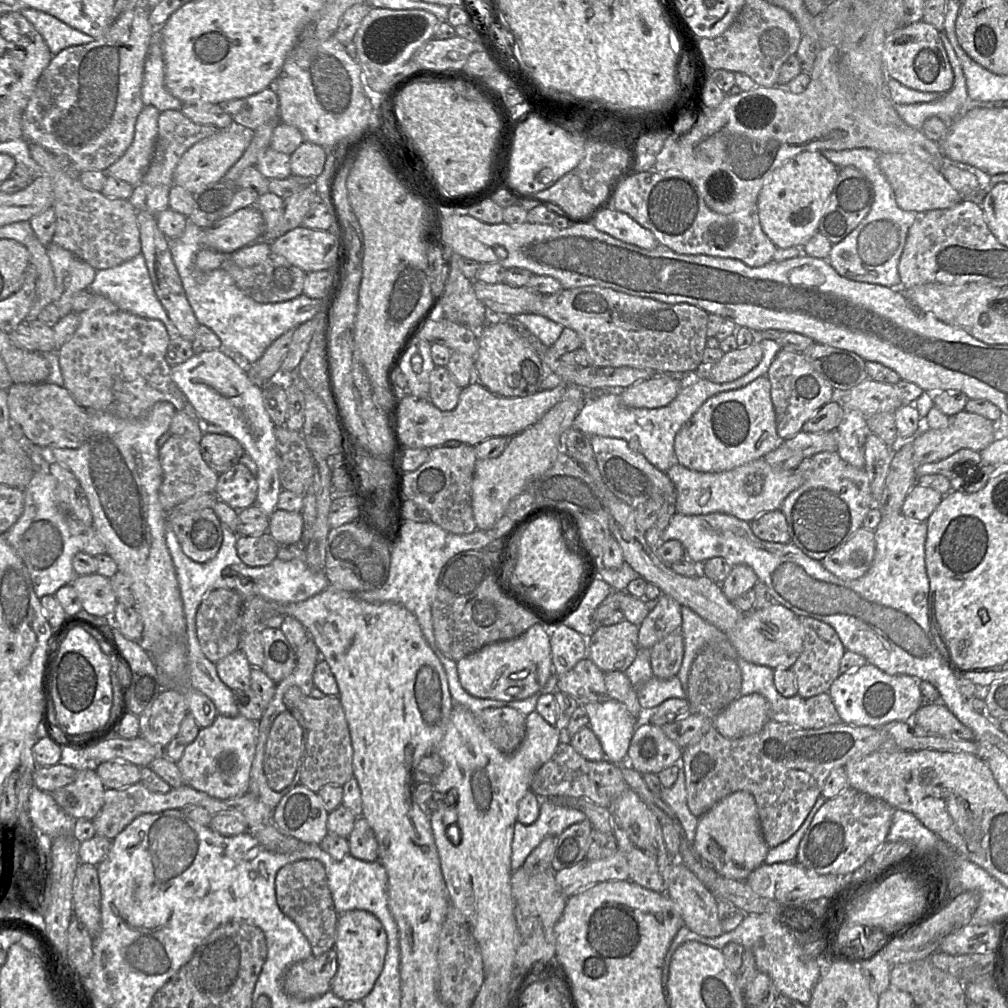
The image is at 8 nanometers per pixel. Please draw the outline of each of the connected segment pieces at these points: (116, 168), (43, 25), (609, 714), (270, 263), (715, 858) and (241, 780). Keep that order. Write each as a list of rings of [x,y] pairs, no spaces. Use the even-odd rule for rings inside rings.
[[[154,106],[142,108],[132,144],[118,161],[104,171],[106,177],[120,179],[133,187],[142,181],[153,159],[159,114]]]
[[[24,9],[20,13],[43,37],[53,56],[68,47],[80,46],[94,40],[47,13],[35,9]]]
[[[612,699],[602,704],[580,705],[584,705],[589,717],[588,726],[600,741],[605,754],[604,760],[617,765],[627,763],[636,719],[630,715],[622,703]]]
[[[271,253],[265,261],[251,267],[239,267],[231,260],[230,255],[226,256],[222,269],[229,273],[240,290],[258,303],[284,302],[303,294],[306,272],[283,256]]]
[[[746,791],[734,792],[699,817],[693,848],[720,876],[746,881],[764,863],[770,850],[762,834],[753,795]]]
[[[218,714],[210,726],[200,728],[196,739],[186,746],[181,759],[176,763],[184,783],[219,799],[230,799],[246,794],[256,750],[257,724],[242,715],[227,717]]]

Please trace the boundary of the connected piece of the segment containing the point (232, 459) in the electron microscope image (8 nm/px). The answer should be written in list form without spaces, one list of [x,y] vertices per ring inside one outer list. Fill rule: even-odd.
[[[204,432],[199,446],[204,461],[218,475],[239,463],[245,455],[243,446],[226,434]]]

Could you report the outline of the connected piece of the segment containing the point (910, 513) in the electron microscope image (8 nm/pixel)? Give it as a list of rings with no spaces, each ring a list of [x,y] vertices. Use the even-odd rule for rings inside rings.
[[[916,483],[909,491],[901,513],[909,519],[926,522],[939,506],[943,497],[936,490]]]

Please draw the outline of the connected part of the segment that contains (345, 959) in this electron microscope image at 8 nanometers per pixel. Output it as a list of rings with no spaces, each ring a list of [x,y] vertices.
[[[350,910],[338,917],[334,949],[338,969],[330,991],[347,1003],[362,1001],[372,990],[383,966],[387,951],[387,936],[381,922],[370,912]]]

